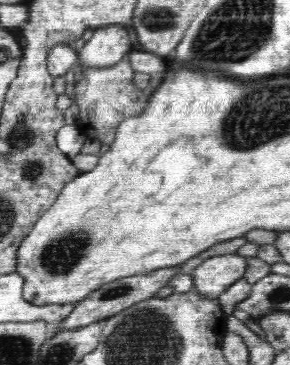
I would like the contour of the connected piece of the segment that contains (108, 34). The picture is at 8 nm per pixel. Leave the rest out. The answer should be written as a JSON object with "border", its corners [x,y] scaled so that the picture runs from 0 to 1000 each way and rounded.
{"border":[[[424,74],[338,77],[269,145],[272,178],[283,189],[390,184],[455,134],[445,90]]]}

